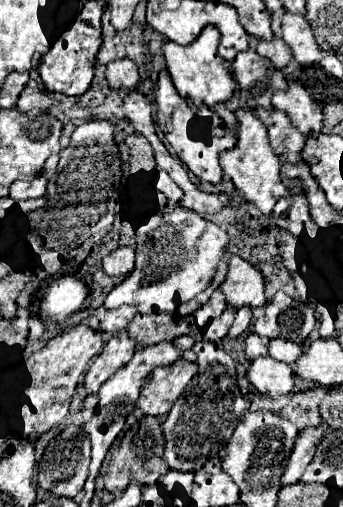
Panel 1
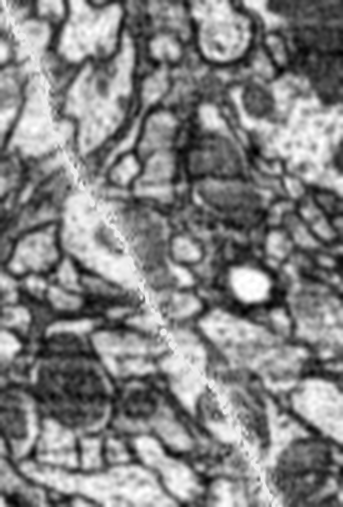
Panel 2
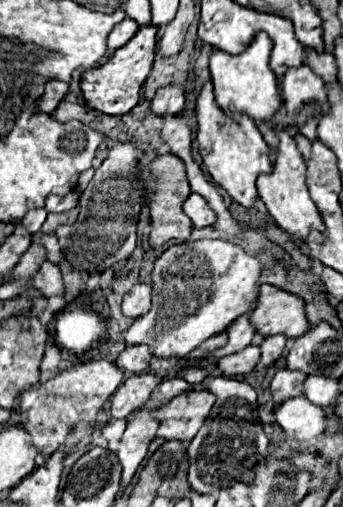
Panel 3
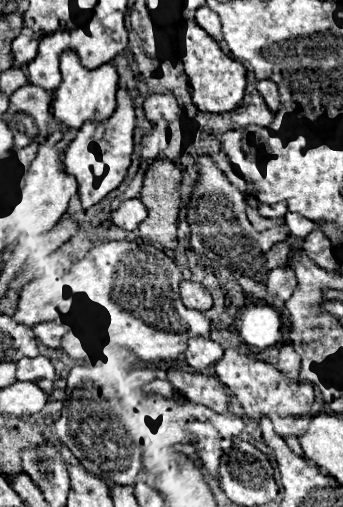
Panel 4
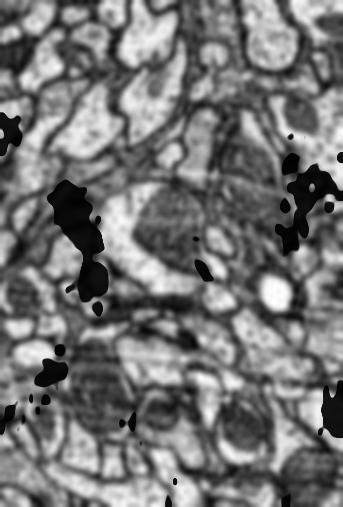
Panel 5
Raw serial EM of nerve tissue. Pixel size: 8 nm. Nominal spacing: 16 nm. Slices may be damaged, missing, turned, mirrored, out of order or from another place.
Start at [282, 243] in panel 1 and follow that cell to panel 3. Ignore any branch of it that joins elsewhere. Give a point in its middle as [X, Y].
[337, 289]

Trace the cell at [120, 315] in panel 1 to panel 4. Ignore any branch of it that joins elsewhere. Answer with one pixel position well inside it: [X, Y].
[202, 353]

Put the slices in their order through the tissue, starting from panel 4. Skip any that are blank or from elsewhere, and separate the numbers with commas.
4, 5, 2, 3, 1

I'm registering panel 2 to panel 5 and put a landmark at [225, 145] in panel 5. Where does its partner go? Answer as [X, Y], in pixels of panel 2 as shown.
[192, 148]

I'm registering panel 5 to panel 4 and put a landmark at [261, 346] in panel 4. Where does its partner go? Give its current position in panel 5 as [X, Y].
[274, 312]

